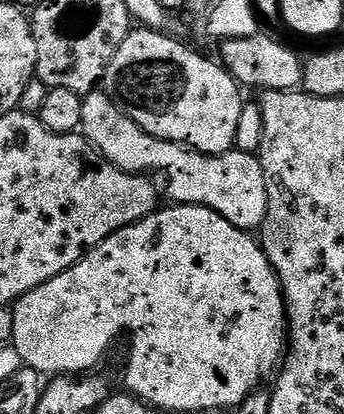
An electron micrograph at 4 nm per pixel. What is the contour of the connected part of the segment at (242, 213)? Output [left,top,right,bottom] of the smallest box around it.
[80,92,268,231]

